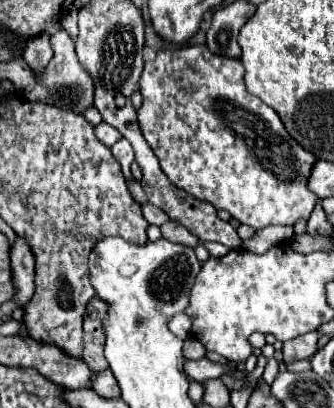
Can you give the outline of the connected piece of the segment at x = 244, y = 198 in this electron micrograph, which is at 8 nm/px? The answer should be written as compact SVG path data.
M195 45L195 47L181 47L181 49L163 49L157 53L157 57L149 63L145 63L143 67L143 73L141 73L141 95L143 95L143 105L139 109L139 125L141 125L141 133L143 137L147 139L147 143L151 145L153 153L157 155L159 163L161 163L161 169L165 171L165 175L171 179L173 185L177 185L179 189L187 191L189 195L201 199L201 201L207 201L211 203L215 209L225 209L233 215L233 219L237 219L239 223L243 225L251 225L255 229L263 229L263 227L269 227L269 225L295 225L297 221L303 221L303 219L309 219L315 203L317 203L317 195L309 191L307 187L307 181L311 177L311 169L315 165L315 155L305 151L289 133L287 129L283 127L283 121L279 119L279 115L267 107L259 97L251 95L247 89L245 89L245 81L243 81L243 75L245 75L245 69L243 69L243 63L239 59L229 59L229 57L223 57L223 55L215 55L211 53L205 45Z

